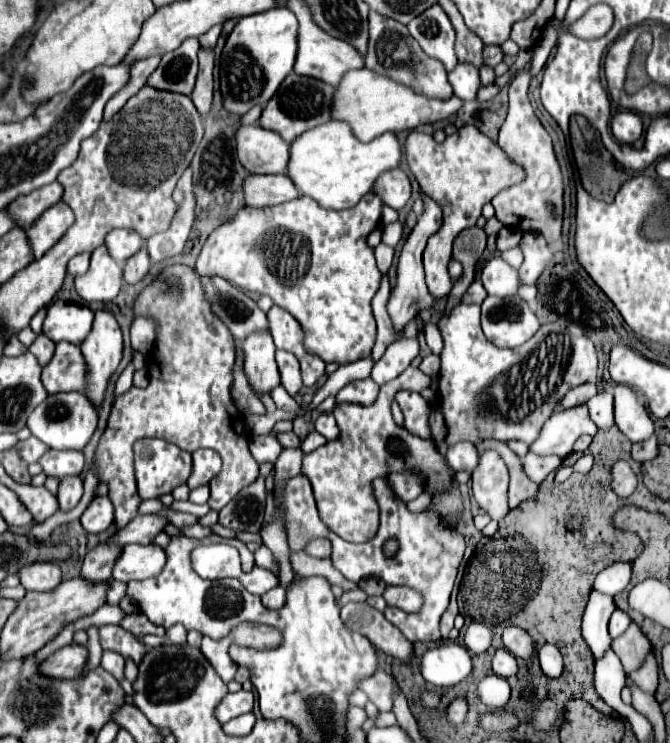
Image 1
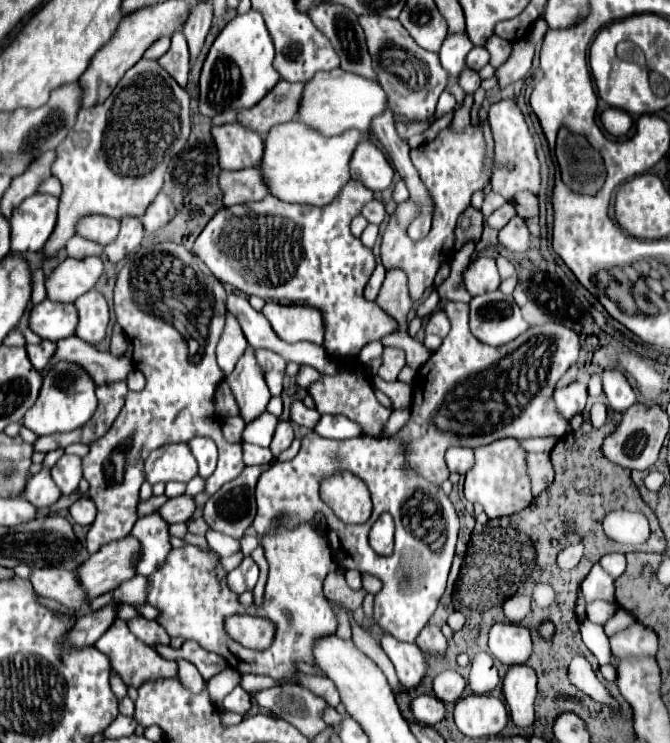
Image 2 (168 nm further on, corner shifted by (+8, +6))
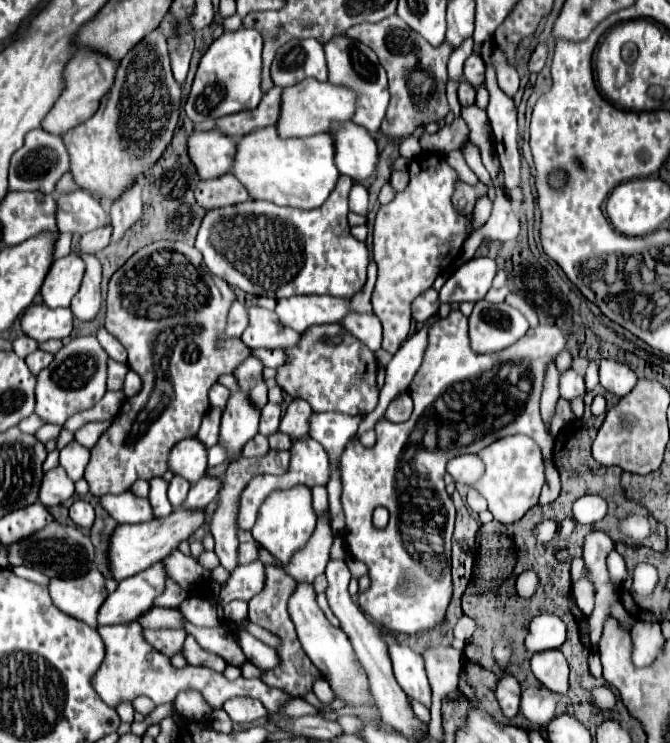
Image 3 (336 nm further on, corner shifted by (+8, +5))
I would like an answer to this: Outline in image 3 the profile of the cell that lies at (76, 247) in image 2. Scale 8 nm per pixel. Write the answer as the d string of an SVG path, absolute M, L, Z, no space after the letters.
M111 224L101 226L101 228L89 232L81 238L81 250L89 252L89 254L95 254L109 244L109 238L111 238Z

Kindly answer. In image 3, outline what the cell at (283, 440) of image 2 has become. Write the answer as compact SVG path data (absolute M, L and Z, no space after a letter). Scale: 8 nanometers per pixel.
M293 400L287 406L285 416L281 418L281 426L279 430L289 434L291 440L299 440L309 436L309 418L311 418L313 410L305 400Z

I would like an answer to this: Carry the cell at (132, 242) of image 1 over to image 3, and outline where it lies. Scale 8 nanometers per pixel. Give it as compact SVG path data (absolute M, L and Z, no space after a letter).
M85 190L55 194L55 202L57 202L55 220L59 232L87 234L109 222L105 208L95 198L85 194Z

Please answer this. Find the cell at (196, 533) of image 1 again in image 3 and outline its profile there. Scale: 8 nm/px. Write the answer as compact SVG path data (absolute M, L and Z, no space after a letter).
M241 544L239 546L239 564L251 564L259 558L259 548L255 544Z

